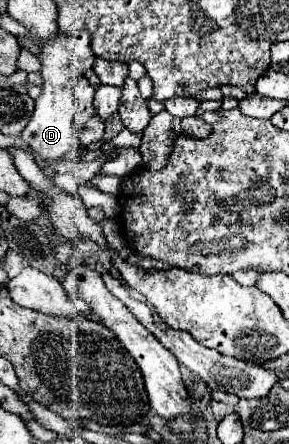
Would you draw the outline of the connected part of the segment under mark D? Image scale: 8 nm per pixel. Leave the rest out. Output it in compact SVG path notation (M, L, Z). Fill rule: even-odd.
M86 30L76 32L76 36L66 36L64 32L60 32L56 40L44 42L42 54L38 58L42 62L40 76L44 80L44 86L42 86L40 98L36 100L32 118L22 132L22 138L28 142L34 154L40 156L44 162L62 160L78 146L76 130L72 124L72 118L76 114L76 106L72 98L74 98L74 80L82 76L94 64L94 52L90 48L90 34Z

